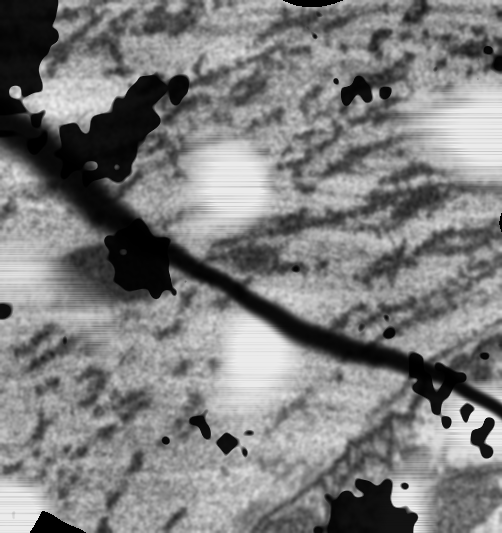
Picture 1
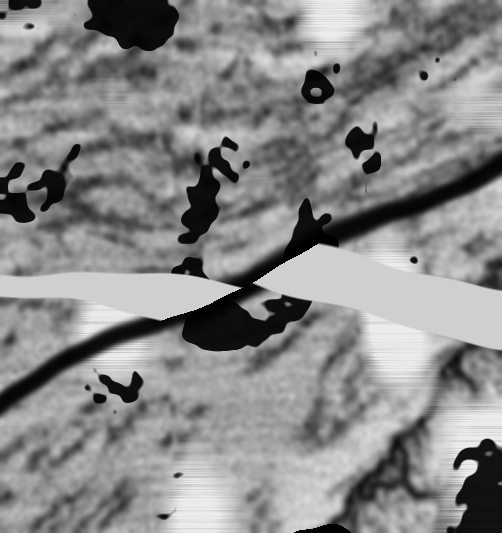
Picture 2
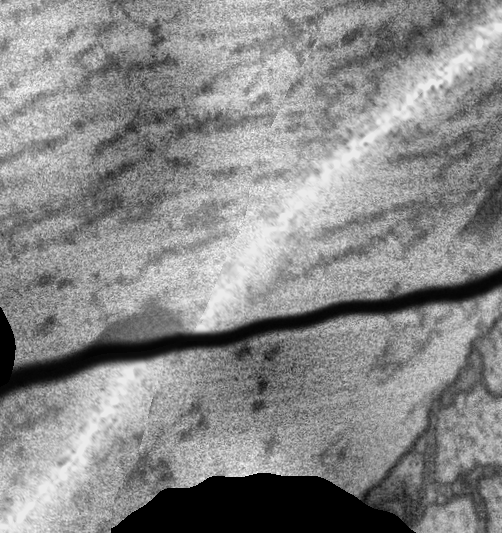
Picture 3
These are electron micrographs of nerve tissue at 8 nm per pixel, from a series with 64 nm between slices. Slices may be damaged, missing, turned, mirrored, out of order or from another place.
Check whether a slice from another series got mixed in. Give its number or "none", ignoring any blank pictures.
none

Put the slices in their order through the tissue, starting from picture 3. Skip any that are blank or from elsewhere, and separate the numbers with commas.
3, 2, 1

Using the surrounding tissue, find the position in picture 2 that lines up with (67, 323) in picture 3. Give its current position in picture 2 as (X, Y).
(27, 345)

